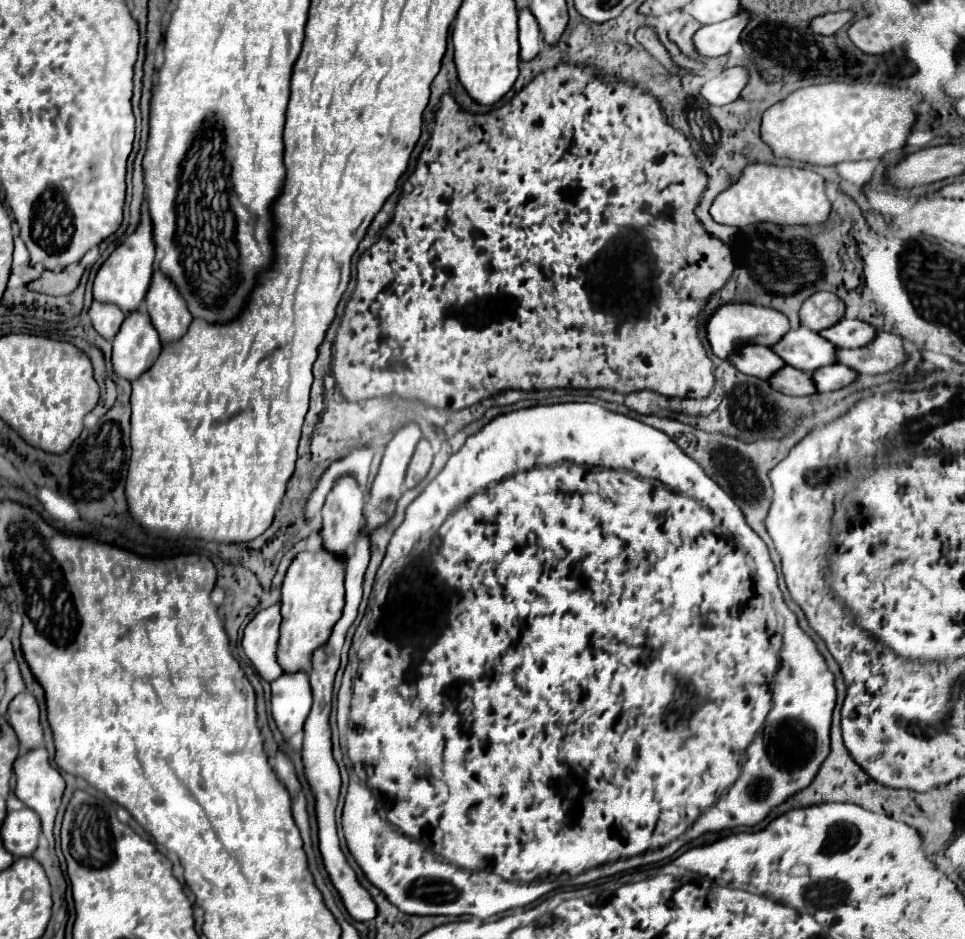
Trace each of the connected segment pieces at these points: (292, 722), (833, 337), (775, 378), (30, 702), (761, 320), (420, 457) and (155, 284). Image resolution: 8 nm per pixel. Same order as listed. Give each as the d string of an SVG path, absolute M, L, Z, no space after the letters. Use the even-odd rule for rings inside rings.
M306 671L282 673L270 683L272 687L272 717L284 739L298 733L312 707L312 689Z
M842 319L836 325L822 329L820 335L828 341L832 341L832 345L836 347L844 347L844 349L852 349L852 347L864 347L866 343L870 343L876 335L874 327L858 321L858 319Z
M784 365L782 369L778 369L770 379L768 379L770 387L784 393L784 395L808 395L808 393L816 393L816 387L810 379L810 373L804 373L800 369L794 369L790 365Z
M20 693L8 707L8 721L12 723L18 739L20 753L44 747L44 731L40 725L40 707L32 693Z
M724 303L720 305L706 323L706 337L712 351L720 359L728 359L732 349L740 347L742 343L760 343L760 345L774 345L780 337L790 329L788 317L776 309L754 305L754 303ZM736 345L736 347L734 347Z
M420 439L420 443L416 445L416 451L412 455L412 461L408 465L408 471L406 471L406 479L404 479L404 487L414 487L418 481L422 481L432 465L432 457L434 457L434 451L430 447L430 443L426 439Z
M160 271L152 277L152 285L146 295L146 309L162 343L178 341L192 323L192 315L188 313L182 297Z

